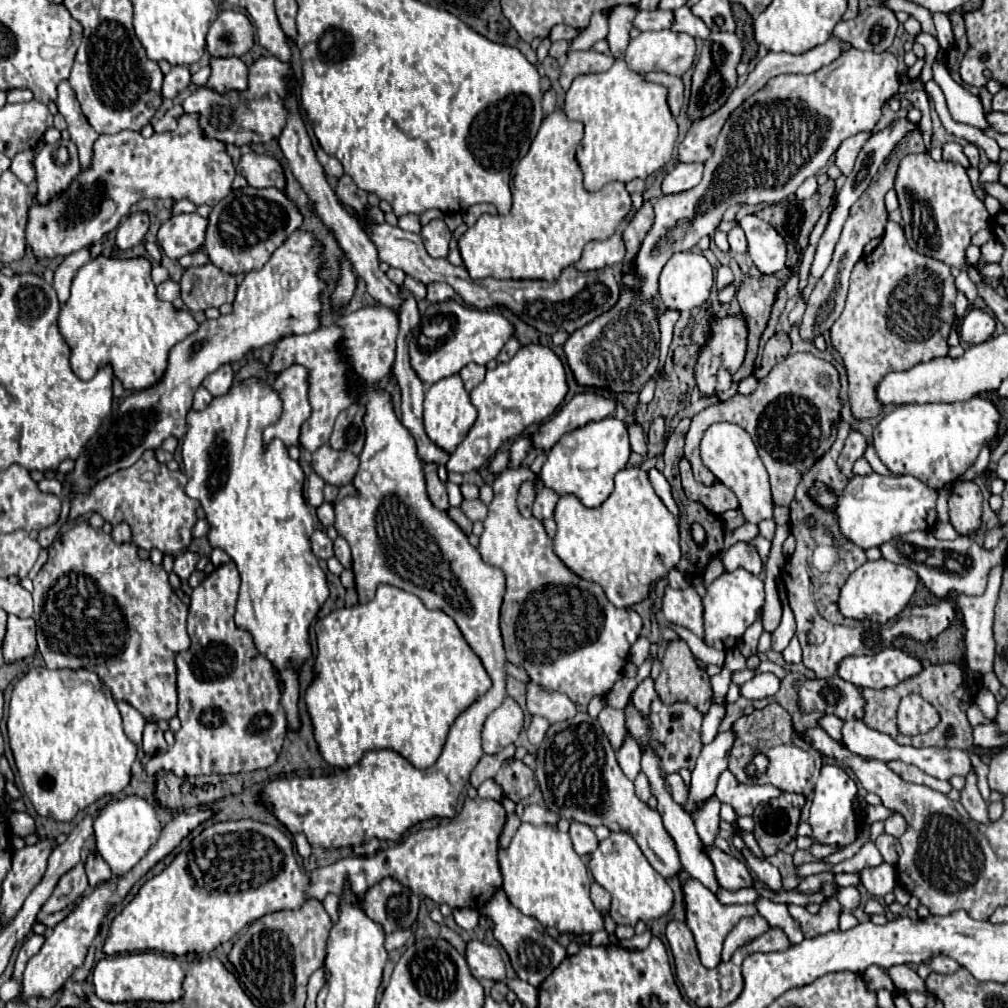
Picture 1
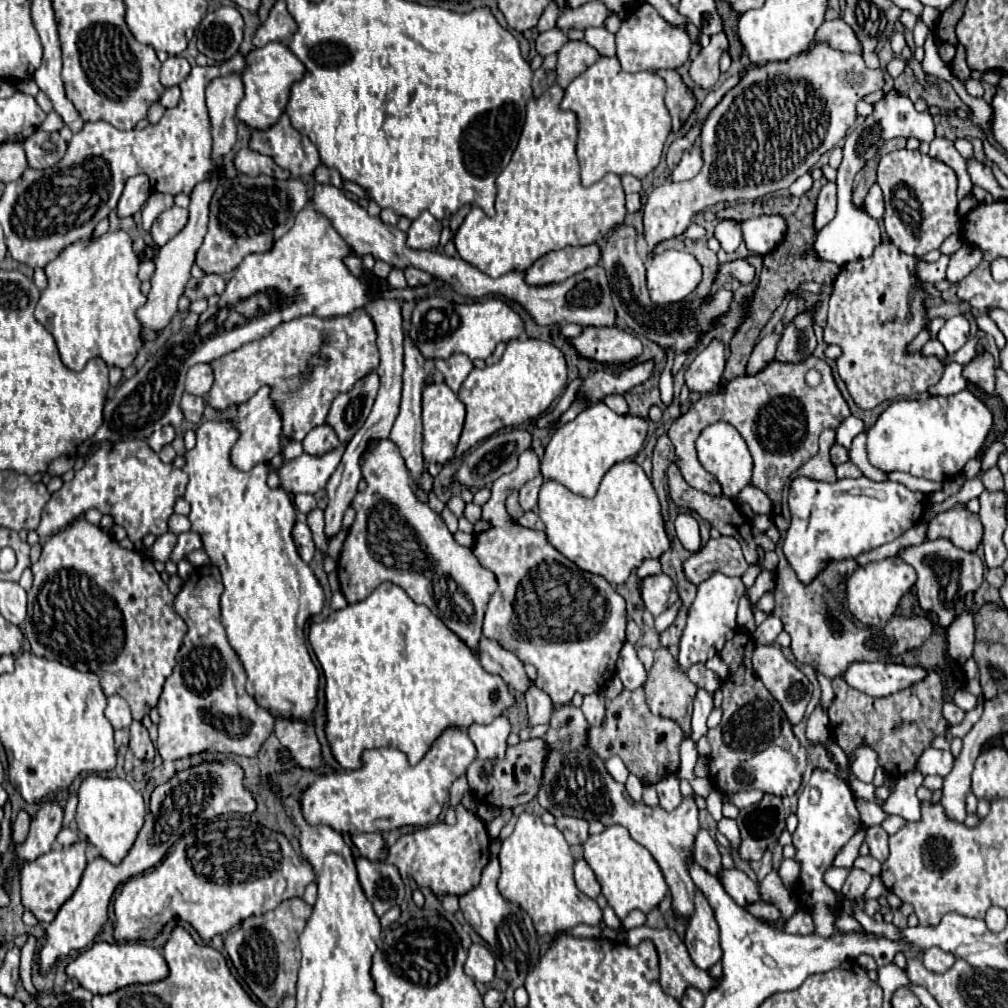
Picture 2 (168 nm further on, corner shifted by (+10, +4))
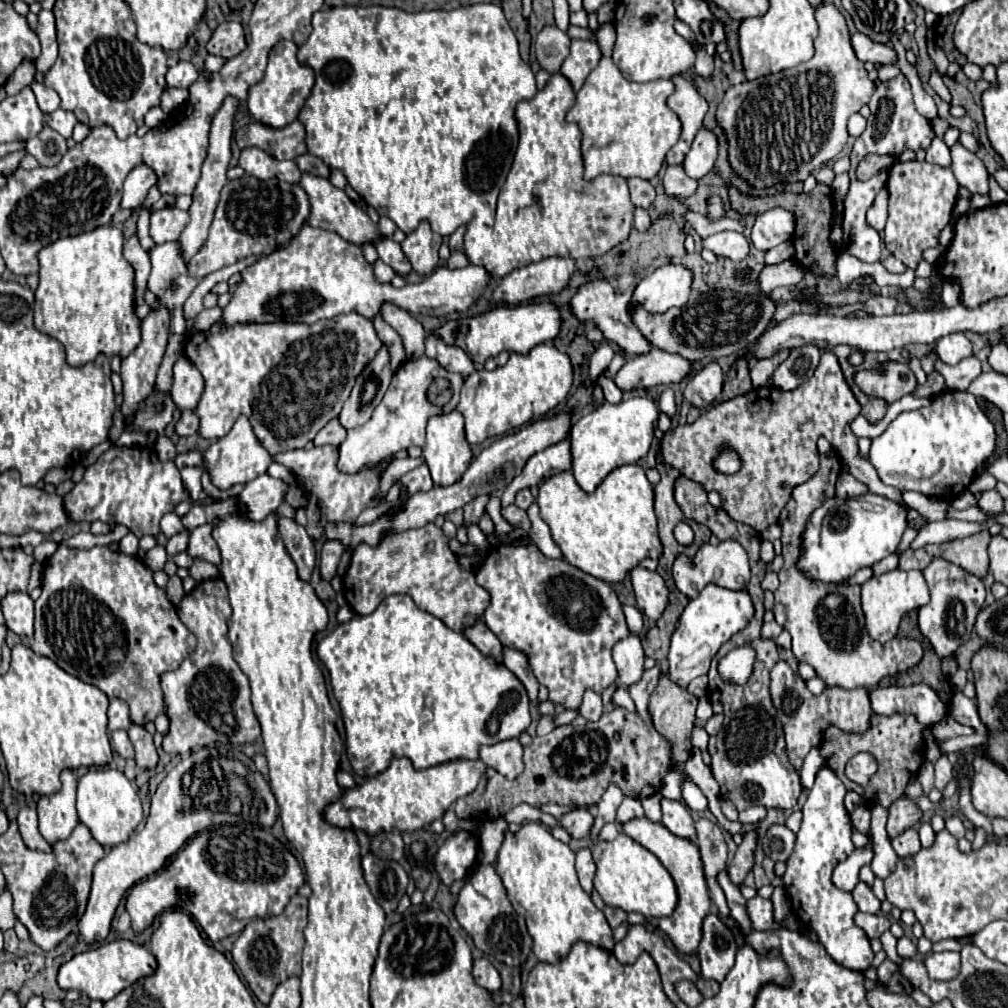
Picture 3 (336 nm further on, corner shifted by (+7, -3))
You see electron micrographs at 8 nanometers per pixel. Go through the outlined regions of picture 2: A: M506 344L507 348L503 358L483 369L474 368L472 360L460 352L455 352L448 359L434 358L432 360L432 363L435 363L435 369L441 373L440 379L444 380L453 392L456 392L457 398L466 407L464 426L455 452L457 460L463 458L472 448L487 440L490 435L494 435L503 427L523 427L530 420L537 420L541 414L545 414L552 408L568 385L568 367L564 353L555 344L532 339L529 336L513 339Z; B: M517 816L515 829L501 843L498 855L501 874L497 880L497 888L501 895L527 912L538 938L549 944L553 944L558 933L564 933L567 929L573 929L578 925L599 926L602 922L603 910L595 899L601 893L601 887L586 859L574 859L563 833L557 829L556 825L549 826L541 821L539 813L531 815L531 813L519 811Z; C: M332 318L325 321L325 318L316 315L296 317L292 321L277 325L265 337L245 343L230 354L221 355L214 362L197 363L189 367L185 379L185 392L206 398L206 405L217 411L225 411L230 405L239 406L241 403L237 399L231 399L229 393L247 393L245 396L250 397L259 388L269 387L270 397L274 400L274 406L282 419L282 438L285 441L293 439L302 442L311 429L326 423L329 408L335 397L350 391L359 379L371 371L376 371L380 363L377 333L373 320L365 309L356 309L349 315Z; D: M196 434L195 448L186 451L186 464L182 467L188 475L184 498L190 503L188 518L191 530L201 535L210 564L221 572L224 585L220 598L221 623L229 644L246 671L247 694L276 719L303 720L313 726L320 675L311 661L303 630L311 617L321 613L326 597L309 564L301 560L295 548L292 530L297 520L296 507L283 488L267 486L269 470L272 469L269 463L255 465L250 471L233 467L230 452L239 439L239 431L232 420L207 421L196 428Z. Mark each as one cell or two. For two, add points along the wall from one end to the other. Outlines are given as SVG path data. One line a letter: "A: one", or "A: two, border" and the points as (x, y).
A: two, border (473, 367), (460, 384), (457, 392)
B: two, border (576, 859), (573, 864), (574, 883), (594, 900)
C: two, border (208, 363), (213, 371), (213, 381), (206, 397)
D: one

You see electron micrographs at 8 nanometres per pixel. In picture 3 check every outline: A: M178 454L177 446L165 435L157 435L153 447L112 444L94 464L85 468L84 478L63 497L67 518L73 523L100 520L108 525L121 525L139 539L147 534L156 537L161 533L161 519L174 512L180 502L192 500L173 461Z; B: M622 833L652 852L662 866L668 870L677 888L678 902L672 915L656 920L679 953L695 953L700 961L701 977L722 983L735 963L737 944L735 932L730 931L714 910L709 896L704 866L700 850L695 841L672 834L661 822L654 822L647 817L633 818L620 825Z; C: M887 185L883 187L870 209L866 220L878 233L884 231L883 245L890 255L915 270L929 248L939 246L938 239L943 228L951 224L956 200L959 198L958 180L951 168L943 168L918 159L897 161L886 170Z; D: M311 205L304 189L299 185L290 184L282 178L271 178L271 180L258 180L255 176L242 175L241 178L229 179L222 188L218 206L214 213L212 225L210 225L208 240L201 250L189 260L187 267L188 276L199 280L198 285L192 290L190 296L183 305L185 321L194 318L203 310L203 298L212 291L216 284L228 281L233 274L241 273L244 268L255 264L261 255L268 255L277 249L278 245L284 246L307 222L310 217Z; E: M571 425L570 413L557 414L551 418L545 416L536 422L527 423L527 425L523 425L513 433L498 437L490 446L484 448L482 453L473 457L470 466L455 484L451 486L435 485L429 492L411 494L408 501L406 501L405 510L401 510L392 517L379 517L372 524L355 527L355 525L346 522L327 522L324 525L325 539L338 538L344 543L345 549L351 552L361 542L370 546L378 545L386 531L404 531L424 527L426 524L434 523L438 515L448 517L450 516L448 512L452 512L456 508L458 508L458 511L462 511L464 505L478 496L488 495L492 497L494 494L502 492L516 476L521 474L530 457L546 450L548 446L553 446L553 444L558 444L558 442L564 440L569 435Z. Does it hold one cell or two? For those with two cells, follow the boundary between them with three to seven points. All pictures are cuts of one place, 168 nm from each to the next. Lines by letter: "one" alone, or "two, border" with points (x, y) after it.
A: two, border (153, 447), (154, 452), (162, 461), (172, 461)
B: two, border (713, 910), (703, 918), (702, 935), (695, 953)
C: two, border (886, 186), (888, 203), (884, 230)
D: two, border (259, 256), (246, 257), (211, 271), (199, 280)
E: one

